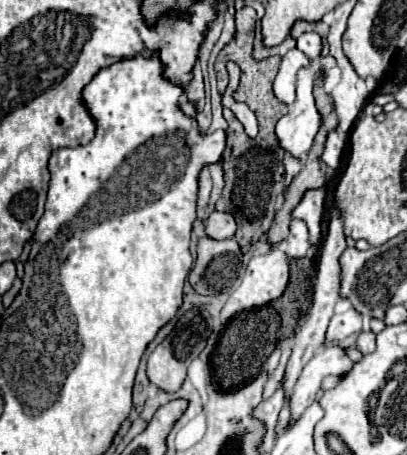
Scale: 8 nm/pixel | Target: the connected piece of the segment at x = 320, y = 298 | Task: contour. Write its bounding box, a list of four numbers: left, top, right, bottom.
[276,211,346,431]

